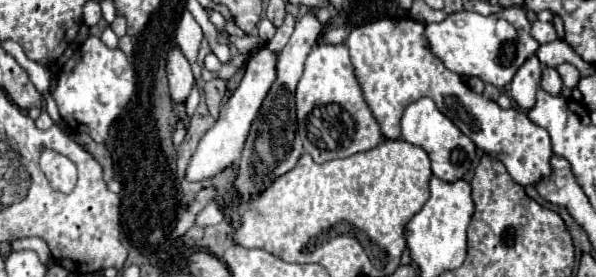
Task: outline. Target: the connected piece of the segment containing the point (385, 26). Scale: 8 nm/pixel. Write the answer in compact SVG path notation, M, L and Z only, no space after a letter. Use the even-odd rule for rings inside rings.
M410 17L380 19L352 29L346 39L356 77L374 117L382 127L382 135L386 139L400 139L400 117L404 109L428 95L466 137L470 137L482 151L494 153L518 185L534 187L540 179L546 179L552 173L552 147L548 131L534 125L522 109L502 109L496 101L474 93L466 81L460 79L460 75L446 69L444 63L430 53L422 31L424 23Z

